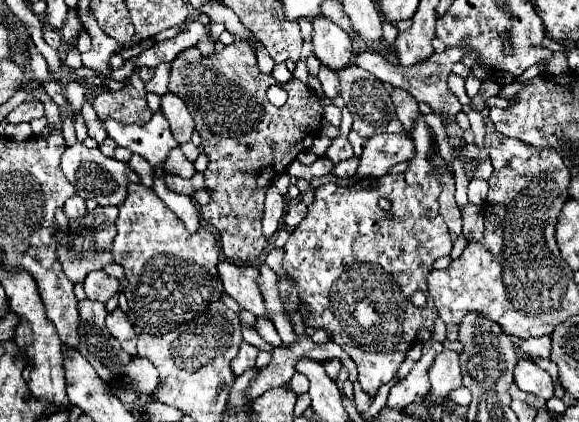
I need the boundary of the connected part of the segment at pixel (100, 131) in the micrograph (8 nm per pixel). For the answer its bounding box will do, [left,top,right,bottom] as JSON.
[82,95,106,145]

